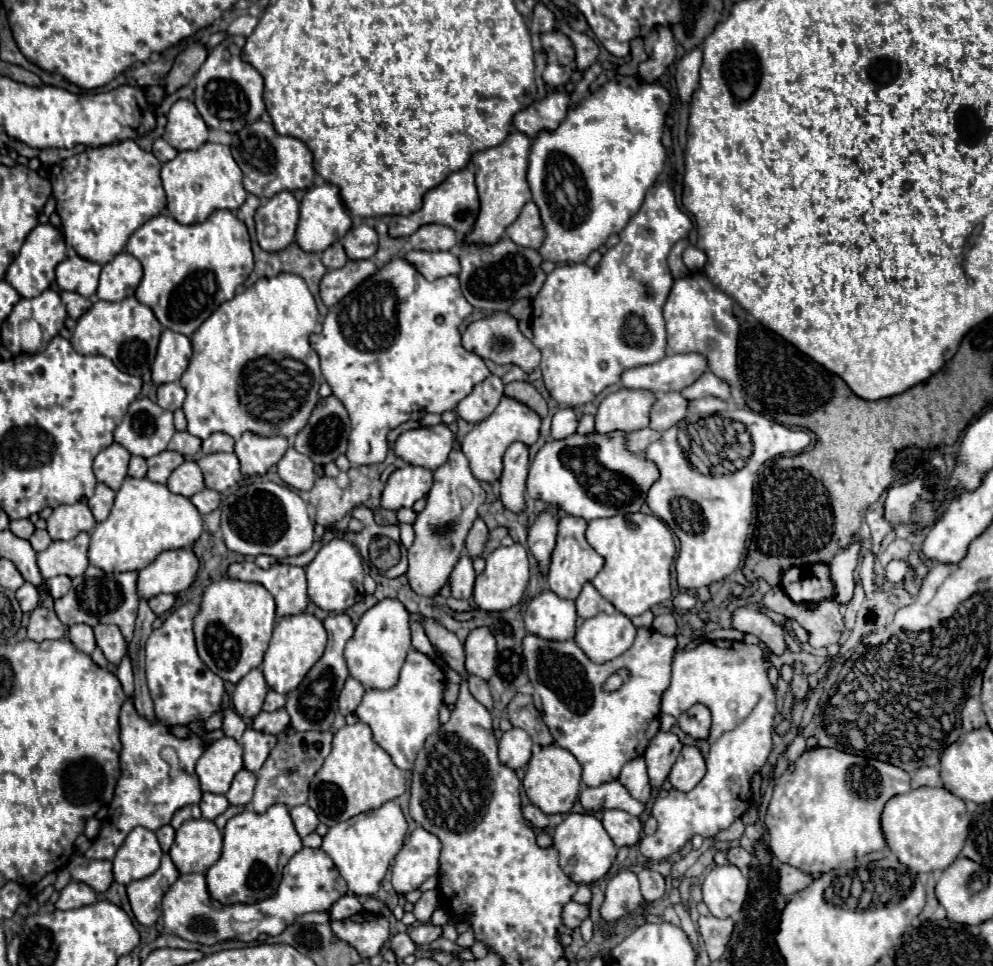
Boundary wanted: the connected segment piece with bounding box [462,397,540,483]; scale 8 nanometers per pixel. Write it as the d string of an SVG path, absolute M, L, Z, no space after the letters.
M502 397L498 407L494 409L494 413L490 417L486 417L484 421L480 421L478 425L474 425L464 441L462 441L462 451L470 461L470 471L478 481L488 481L494 483L500 479L502 475L502 457L504 451L508 449L510 443L520 441L524 445L534 445L538 441L538 433L540 433L540 417L538 413L534 413L528 405L512 399L512 397Z

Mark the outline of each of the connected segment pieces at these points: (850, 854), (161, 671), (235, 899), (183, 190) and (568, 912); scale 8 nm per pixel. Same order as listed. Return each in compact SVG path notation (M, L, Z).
M810 749L798 761L790 763L790 767L784 771L784 775L778 779L774 787L774 795L766 813L766 827L770 835L772 853L778 857L778 861L802 869L804 873L816 875L832 871L844 861L864 857L872 851L880 851L886 847L880 827L882 809L888 799L908 791L910 775L890 763L848 755L838 749Z
M186 603L162 623L160 629L154 629L146 639L146 683L150 697L154 701L156 719L166 725L190 725L196 721L206 721L220 711L224 681L212 673L196 653L192 619L196 615L194 603Z
M282 803L272 805L264 813L242 811L232 817L224 827L224 849L220 859L206 871L210 895L224 903L256 903L260 899L268 899L276 893L278 883L282 879L278 861L280 855L290 859L296 851L302 849L302 839L296 833L296 827L290 817L290 809Z
M204 143L196 151L180 151L176 159L162 165L162 185L168 197L168 213L182 225L206 221L214 211L238 211L246 201L242 171L230 155L230 149L220 143Z
M570 901L570 903L562 909L562 925L566 925L568 929L576 929L576 927L580 927L580 923L588 917L588 913L590 913L590 907L588 907L588 905L580 907L578 903Z

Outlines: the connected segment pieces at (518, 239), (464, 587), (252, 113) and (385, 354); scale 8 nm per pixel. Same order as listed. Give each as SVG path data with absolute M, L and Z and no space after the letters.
M528 201L520 211L518 219L506 229L506 235L520 247L538 249L544 241L544 227L534 201Z
M462 553L462 557L458 559L458 563L454 565L452 573L450 573L450 585L452 585L452 597L454 599L468 599L472 597L474 591L474 567L472 567L472 559Z
M228 35L218 47L214 47L196 73L194 105L212 129L220 131L240 131L244 123L254 123L264 113L262 101L262 75L246 61L242 61L240 51L244 47L242 35Z
M404 257L390 259L328 311L322 331L310 337L310 345L320 357L322 375L330 385L332 395L342 401L352 421L346 451L350 463L358 467L384 461L388 451L386 435L390 429L410 419L422 419L426 413L454 409L476 383L490 375L486 363L478 355L466 351L460 343L458 325L470 313L472 305L464 299L458 277L450 275L426 281Z

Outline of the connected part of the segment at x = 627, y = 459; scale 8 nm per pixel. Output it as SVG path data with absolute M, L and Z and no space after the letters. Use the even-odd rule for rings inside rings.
M592 431L590 435L570 435L560 441L544 443L542 449L536 453L530 475L528 475L528 495L534 499L542 499L544 503L558 505L568 515L582 517L582 519L600 519L600 517L614 517L614 515L628 515L638 513L644 503L648 489L660 479L660 471L654 461L646 459L644 453L632 453L628 449L628 439L624 431L610 431L610 433L598 433Z

